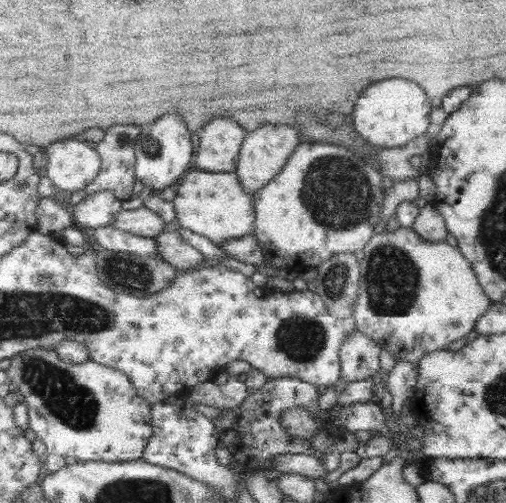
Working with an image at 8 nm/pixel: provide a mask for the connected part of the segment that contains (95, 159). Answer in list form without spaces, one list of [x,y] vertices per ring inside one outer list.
[[[76,139],[55,142],[44,151],[49,158],[48,177],[59,190],[86,190],[103,170],[103,157],[98,149]]]

